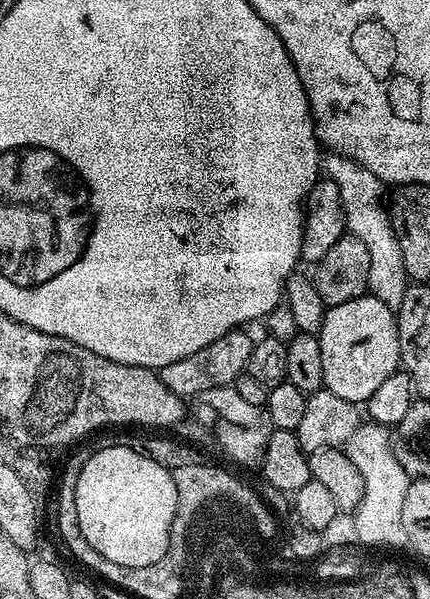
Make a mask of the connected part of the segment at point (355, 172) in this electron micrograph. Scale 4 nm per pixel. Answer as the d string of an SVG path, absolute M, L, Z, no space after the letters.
M328 152L322 158L321 169L330 181L337 183L337 189L341 191L346 232L352 237L361 239L361 243L365 243L365 248L369 251L369 283L367 288L370 296L381 299L381 303L386 305L399 306L407 290L409 278L405 271L405 259L401 259L401 247L397 243L397 235L391 226L388 186L384 185L381 179L377 179L377 175L373 175L373 171L369 171L369 167L365 167L348 157L342 157L339 153Z

